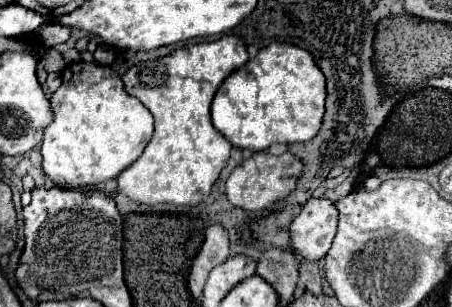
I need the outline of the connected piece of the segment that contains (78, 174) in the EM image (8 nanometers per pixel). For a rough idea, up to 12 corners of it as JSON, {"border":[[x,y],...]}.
{"border":[[70,63],[50,99],[42,171],[58,187],[118,177],[152,113],[110,67]]}

